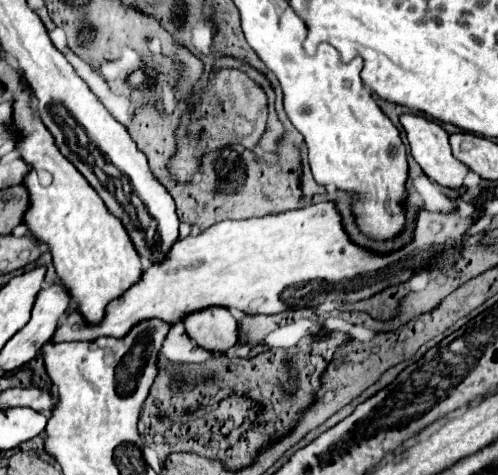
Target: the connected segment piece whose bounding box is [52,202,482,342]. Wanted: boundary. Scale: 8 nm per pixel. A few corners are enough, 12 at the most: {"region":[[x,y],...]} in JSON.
{"region":[[336,202],[224,220],[178,240],[52,340],[124,336],[208,306],[244,314],[358,302],[452,268],[478,222],[420,210],[390,254]]}

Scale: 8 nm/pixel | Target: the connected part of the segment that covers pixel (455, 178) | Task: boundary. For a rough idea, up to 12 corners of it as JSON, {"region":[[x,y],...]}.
{"region":[[402,114],[410,154],[428,178],[462,186],[466,166],[452,156],[438,122]]}

